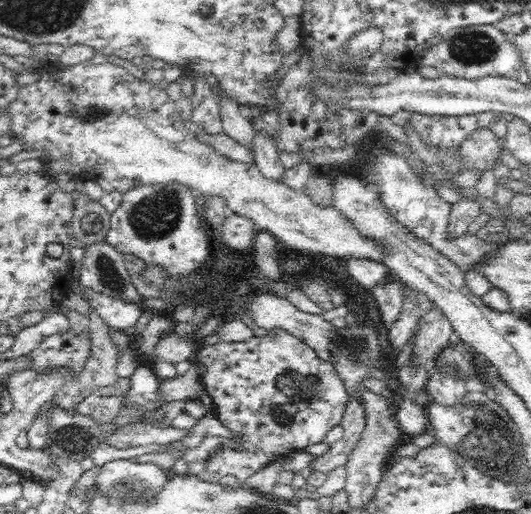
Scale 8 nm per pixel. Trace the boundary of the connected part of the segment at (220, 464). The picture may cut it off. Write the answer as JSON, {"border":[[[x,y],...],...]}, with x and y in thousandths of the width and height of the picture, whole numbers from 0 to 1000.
{"border":[[[516,640],[501,654],[476,652],[458,665],[412,663],[401,671],[384,669],[369,685],[369,702],[380,718],[379,737],[384,757],[403,786],[407,811],[435,839],[446,840],[452,874],[416,870],[386,899],[386,912],[375,924],[395,940],[411,940],[437,922],[450,940],[480,918],[510,905],[529,885],[573,877],[584,864],[610,856],[616,840],[640,825],[653,782],[653,757],[638,735],[629,708],[606,700],[586,673],[578,673],[552,650],[533,640]]]}

